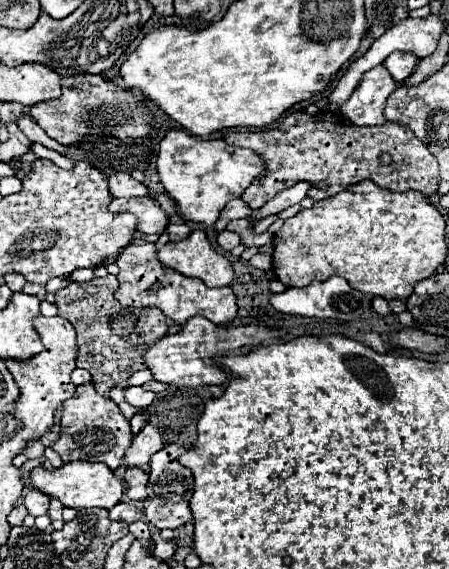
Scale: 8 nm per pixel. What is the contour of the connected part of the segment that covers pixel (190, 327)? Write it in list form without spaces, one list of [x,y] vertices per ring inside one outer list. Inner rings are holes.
[[[202,316],[190,318],[176,334],[166,334],[158,342],[154,342],[144,352],[144,364],[152,372],[154,380],[162,384],[172,386],[204,386],[204,384],[224,384],[226,374],[220,366],[214,364],[214,358],[228,356],[234,350],[248,346],[248,344],[260,344],[274,336],[282,336],[278,330],[270,330],[264,326],[238,326],[238,328],[226,328],[218,326]]]

